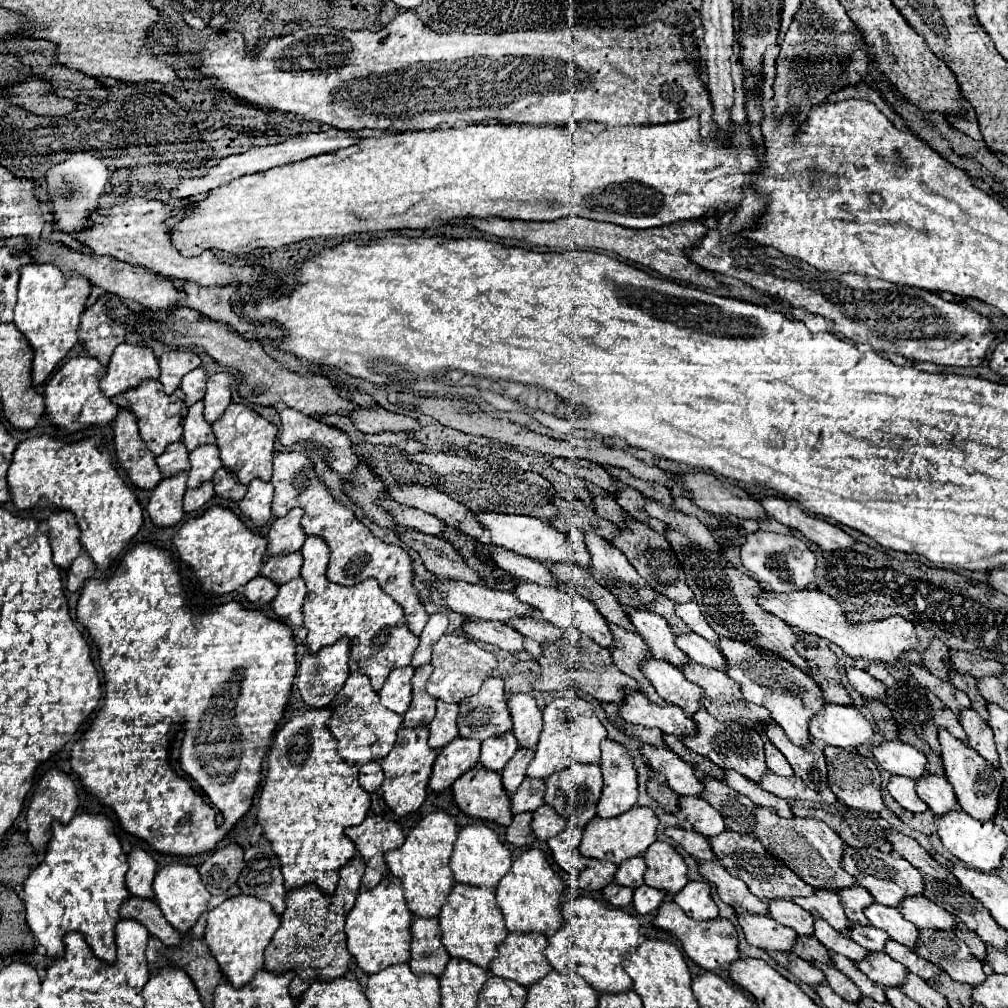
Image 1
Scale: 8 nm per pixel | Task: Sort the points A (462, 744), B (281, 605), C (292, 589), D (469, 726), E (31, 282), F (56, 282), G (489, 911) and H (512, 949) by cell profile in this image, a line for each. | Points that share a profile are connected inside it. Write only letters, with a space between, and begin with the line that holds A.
A
B C
D
E F
G
H

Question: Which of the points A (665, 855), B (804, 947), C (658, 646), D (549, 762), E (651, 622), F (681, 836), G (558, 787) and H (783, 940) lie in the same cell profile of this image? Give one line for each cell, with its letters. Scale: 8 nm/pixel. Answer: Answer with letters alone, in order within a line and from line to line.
A
B
C E
D
F
G
H

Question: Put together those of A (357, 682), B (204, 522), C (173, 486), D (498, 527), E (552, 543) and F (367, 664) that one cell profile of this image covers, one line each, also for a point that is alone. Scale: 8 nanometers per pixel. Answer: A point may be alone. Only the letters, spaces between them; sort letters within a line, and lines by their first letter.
A
B
C
D E
F

